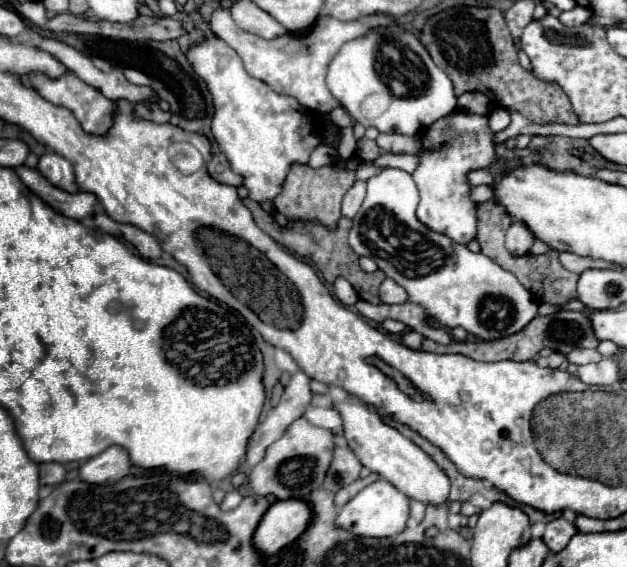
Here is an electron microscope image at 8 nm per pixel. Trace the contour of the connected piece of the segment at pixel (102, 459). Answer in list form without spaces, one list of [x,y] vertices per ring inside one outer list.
[[[109,447],[79,467],[79,479],[91,485],[117,483],[129,475],[129,457],[121,447]]]

